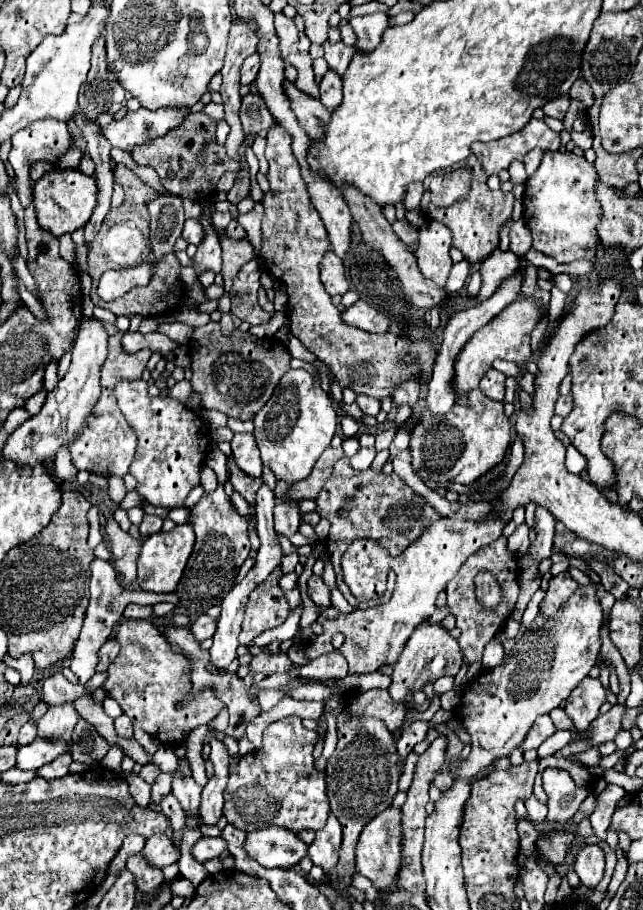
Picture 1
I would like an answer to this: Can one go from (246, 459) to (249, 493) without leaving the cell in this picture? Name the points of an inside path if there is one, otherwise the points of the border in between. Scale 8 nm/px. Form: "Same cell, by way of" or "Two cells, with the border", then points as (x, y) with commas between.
Two cells, with the border (232, 456), (234, 458), (234, 461), (237, 463), (237, 466), (241, 468), (242, 473), (248, 474), (251, 478), (261, 478)

